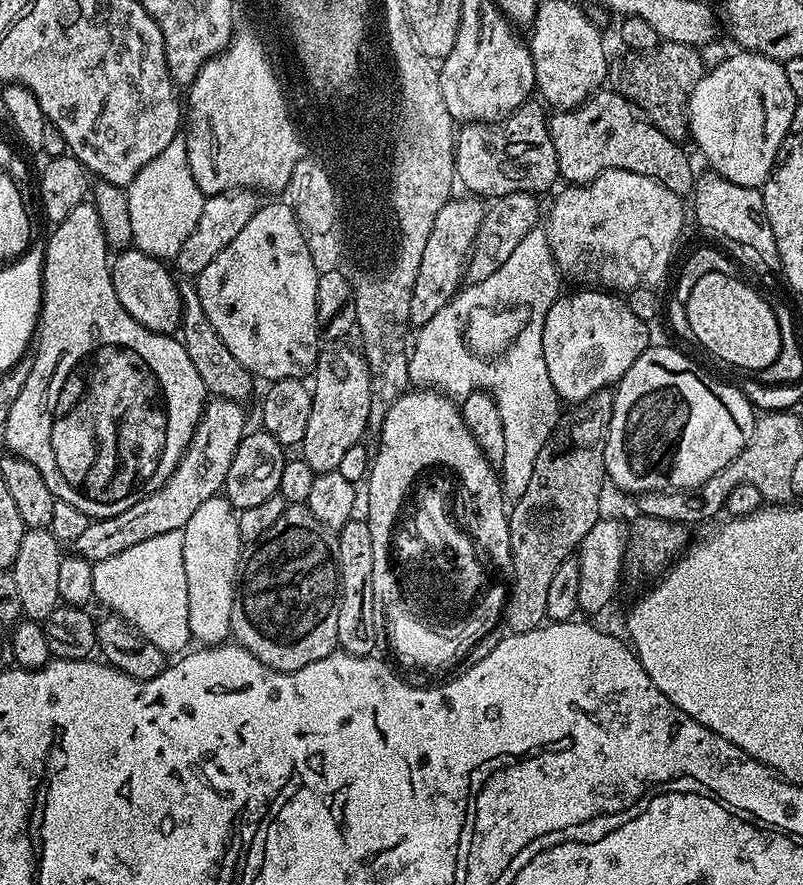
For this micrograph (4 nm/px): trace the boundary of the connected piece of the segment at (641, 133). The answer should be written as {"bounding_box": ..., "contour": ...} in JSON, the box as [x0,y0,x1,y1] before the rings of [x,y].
{"bounding_box":[548,90,697,197],"contour":[[[601,90],[577,108],[566,108],[551,113],[548,121],[550,142],[554,142],[554,154],[558,154],[558,170],[563,179],[568,179],[569,185],[589,184],[598,174],[610,170],[626,170],[634,174],[642,174],[646,178],[658,181],[666,190],[687,197],[696,186],[697,169],[692,169],[686,153],[680,149],[681,145],[672,140],[658,126],[654,126],[638,111],[635,104],[631,104],[619,90]]]}

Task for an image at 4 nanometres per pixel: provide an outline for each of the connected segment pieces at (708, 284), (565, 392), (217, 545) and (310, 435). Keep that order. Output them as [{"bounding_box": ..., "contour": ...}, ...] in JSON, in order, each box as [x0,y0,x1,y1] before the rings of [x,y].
[{"bounding_box":[686,272,782,374],"contour":[[[711,272],[702,274],[686,302],[686,318],[690,322],[691,339],[697,340],[712,356],[724,364],[745,368],[759,374],[778,357],[782,346],[778,318],[772,306],[750,283],[743,284],[736,274]]]},{"bounding_box":[542,290,650,402],"contour":[[[576,290],[580,292],[572,292],[557,296],[555,302],[550,306],[550,314],[546,314],[546,326],[542,326],[542,354],[546,354],[546,370],[550,370],[550,382],[554,386],[557,397],[561,401],[581,402],[596,391],[611,389],[613,386],[620,383],[621,378],[626,374],[626,370],[630,370],[630,366],[634,366],[634,362],[640,357],[645,350],[650,347],[648,340],[649,325],[642,318],[638,318],[638,314],[634,314],[634,310],[630,310],[630,306],[619,295],[613,294],[608,290]]]},{"bounding_box":[182,494,242,646],"contour":[[[217,494],[206,498],[190,522],[182,529],[184,545],[182,546],[182,562],[186,566],[186,594],[190,606],[190,634],[192,640],[200,646],[222,644],[229,639],[232,631],[232,611],[234,610],[234,598],[236,597],[236,585],[238,573],[242,567],[242,541],[238,534],[238,515],[232,504],[223,494]]]},{"bounding_box":[299,348,372,472],"contour":[[[340,348],[337,352],[325,351],[316,362],[314,377],[316,386],[311,389],[312,409],[310,418],[306,425],[305,436],[299,443],[302,452],[302,459],[310,470],[315,472],[335,472],[338,462],[350,451],[350,446],[361,443],[365,439],[364,432],[369,431],[368,419],[370,418],[370,402],[372,391],[370,390],[371,370],[368,361],[364,359],[363,351],[352,348]]]}]

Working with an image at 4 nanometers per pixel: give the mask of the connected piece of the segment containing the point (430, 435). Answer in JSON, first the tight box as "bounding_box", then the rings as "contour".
{"bounding_box":[366,390,510,572],"contour":[[[409,390],[388,408],[378,436],[380,453],[371,457],[370,475],[366,480],[366,519],[370,526],[370,538],[374,538],[372,549],[376,572],[384,572],[384,544],[388,544],[388,528],[392,528],[396,504],[400,504],[400,492],[404,492],[404,484],[412,480],[412,472],[416,472],[420,464],[432,464],[432,460],[448,460],[448,464],[456,464],[456,468],[464,472],[464,484],[468,484],[468,492],[476,496],[476,512],[480,512],[480,516],[492,516],[492,524],[488,524],[488,528],[496,528],[496,536],[492,536],[492,540],[510,540],[506,504],[504,508],[506,492],[501,477],[484,456],[478,442],[474,442],[455,399],[435,390]]]}

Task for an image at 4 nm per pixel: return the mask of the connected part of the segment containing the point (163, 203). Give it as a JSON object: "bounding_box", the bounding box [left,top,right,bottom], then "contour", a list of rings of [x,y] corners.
{"bounding_box":[126,138,206,262],"contour":[[[177,138],[162,150],[162,154],[158,154],[158,158],[146,162],[126,191],[132,244],[139,252],[165,262],[171,261],[178,250],[182,250],[182,242],[194,234],[194,226],[198,226],[198,217],[206,199],[204,192],[198,190],[198,182],[194,182],[194,174],[190,174],[187,139]]]}

